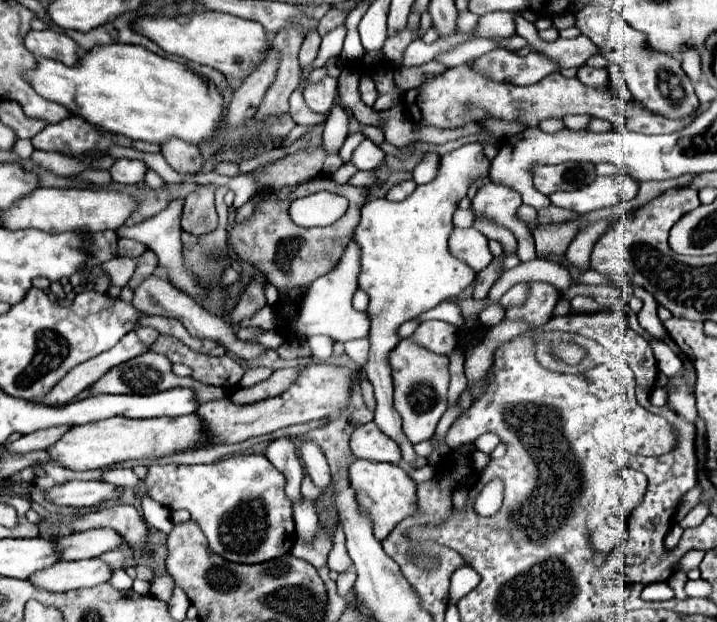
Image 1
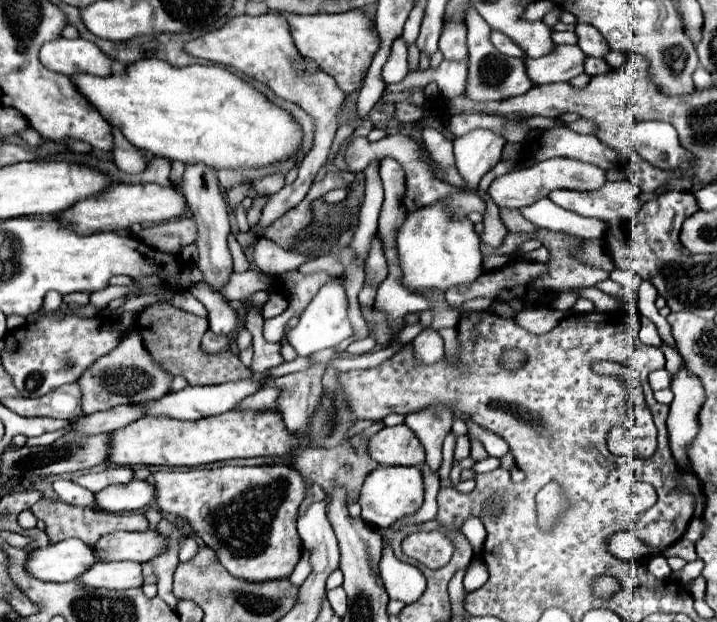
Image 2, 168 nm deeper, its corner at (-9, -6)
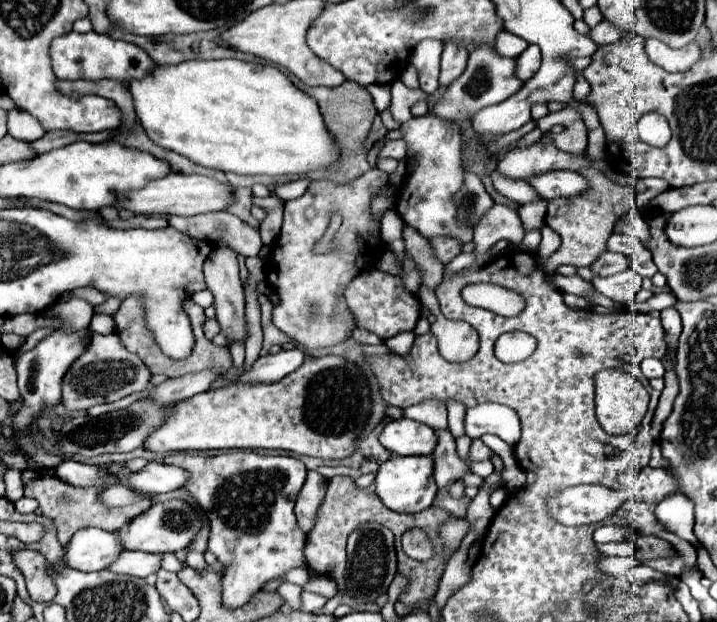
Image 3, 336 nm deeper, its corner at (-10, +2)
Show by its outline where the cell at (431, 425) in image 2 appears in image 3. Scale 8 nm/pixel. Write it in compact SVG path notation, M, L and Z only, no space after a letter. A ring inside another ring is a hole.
M435 429L435 435L437 435L437 447L433 451L433 461L435 461L433 477L437 481L437 487L443 489L449 483L461 479L469 471L469 465L457 457L455 437L447 429Z

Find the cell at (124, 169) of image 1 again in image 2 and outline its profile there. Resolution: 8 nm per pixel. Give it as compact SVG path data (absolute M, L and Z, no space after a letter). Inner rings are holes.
M118 129L112 131L114 133L114 161L116 165L126 171L126 173L140 173L146 167L146 159L144 159L144 151L140 151L138 147L134 147L122 133L118 133Z

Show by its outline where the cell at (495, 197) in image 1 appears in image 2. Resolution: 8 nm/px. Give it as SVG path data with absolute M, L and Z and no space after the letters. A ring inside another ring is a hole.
M554 157L554 159L546 159L540 163L534 163L530 167L524 169L514 169L498 179L492 181L492 187L488 189L488 193L492 195L494 203L498 207L508 207L508 209L522 209L526 205L532 205L534 201L548 197L550 191L554 189L574 189L574 191L592 191L598 189L606 183L606 171L600 167L594 167L590 163L584 161L576 161L576 159L568 159L568 157Z

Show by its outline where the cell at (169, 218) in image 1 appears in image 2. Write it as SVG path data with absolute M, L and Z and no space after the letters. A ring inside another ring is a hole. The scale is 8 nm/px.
M202 283L192 287L190 293L208 309L208 313L210 313L208 321L210 321L210 329L214 333L220 333L220 335L236 333L238 335L238 349L250 347L250 343L252 343L250 331L244 327L244 323L238 319L236 311L228 305L228 301L220 293L214 293L212 289L208 289Z

